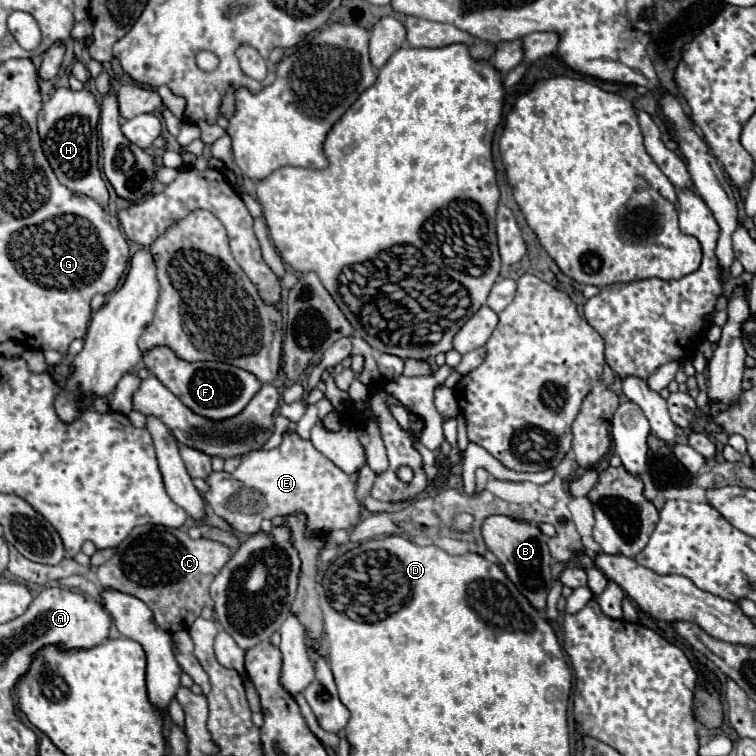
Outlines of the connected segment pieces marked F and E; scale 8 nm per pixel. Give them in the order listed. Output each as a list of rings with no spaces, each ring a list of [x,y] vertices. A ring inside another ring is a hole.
[[[153,347],[143,355],[143,361],[151,375],[155,375],[173,395],[177,395],[193,413],[223,421],[239,415],[245,405],[251,401],[251,397],[261,389],[261,381],[251,375],[249,371],[243,371],[239,367],[219,363],[219,361],[203,361],[203,363],[189,363],[179,359],[169,347]]]
[[[285,433],[283,443],[271,451],[259,449],[245,453],[233,473],[213,471],[205,481],[209,489],[203,493],[203,499],[235,531],[247,535],[257,533],[263,519],[289,515],[293,511],[303,511],[307,515],[307,533],[319,537],[333,529],[351,529],[361,517],[361,505],[355,499],[349,475],[321,455],[311,441],[303,441],[297,433]],[[243,491],[255,491],[263,499],[243,499],[239,497]]]

